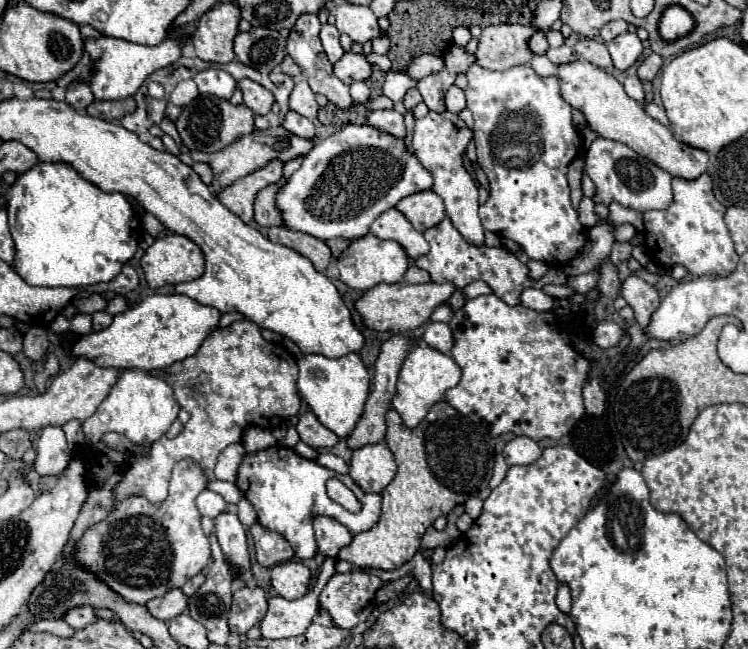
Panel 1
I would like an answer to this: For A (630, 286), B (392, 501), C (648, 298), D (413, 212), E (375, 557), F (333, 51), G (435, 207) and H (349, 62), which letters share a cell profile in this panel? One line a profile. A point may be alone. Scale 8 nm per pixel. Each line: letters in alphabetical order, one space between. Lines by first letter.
A C
B E
D G
F
H

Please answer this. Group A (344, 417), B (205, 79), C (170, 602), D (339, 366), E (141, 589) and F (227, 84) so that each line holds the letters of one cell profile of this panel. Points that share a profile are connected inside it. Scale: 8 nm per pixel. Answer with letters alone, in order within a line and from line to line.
A D
B F
C
E

